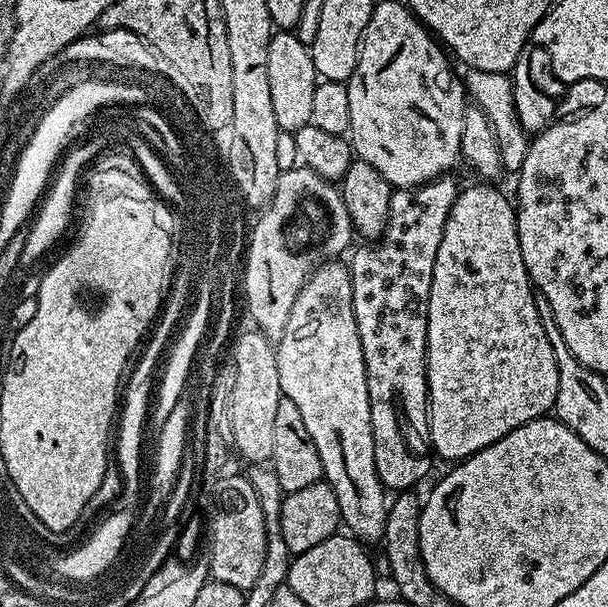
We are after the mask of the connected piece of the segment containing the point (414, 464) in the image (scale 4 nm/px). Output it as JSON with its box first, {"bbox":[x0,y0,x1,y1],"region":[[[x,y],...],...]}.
{"bbox":[348,174,460,490],"region":[[[443,174],[416,185],[414,188],[394,188],[390,193],[388,206],[388,222],[381,236],[373,242],[366,242],[363,248],[353,249],[354,257],[348,260],[350,281],[352,282],[352,306],[356,314],[356,326],[360,334],[360,346],[364,350],[364,370],[368,382],[368,402],[372,414],[372,438],[374,439],[374,453],[376,454],[376,474],[380,478],[382,487],[387,490],[410,490],[430,472],[432,449],[430,447],[430,409],[426,394],[426,335],[428,334],[428,302],[430,301],[430,287],[432,274],[436,266],[436,250],[440,250],[440,238],[444,238],[444,222],[448,218],[448,210],[452,210],[452,202],[456,202],[460,191],[460,184],[453,180],[452,175]]]}

